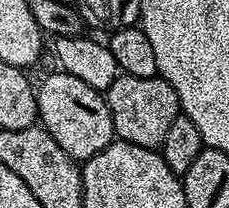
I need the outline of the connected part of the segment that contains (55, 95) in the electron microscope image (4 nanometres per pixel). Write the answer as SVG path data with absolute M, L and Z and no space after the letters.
M54 70L51 76L37 85L38 118L41 127L45 128L52 138L56 138L56 146L64 150L76 162L92 159L100 150L114 143L116 137L112 126L112 114L106 105L106 97L92 86L80 82L80 78L72 78L72 74Z

